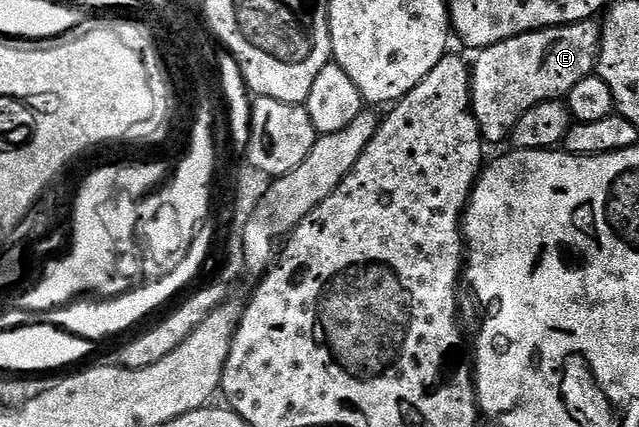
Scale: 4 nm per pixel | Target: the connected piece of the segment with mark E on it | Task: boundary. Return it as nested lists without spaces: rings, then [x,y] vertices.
[[[587,20],[584,22],[574,22],[570,26],[549,26],[547,30],[533,30],[530,34],[521,34],[515,38],[504,40],[495,46],[489,46],[487,50],[477,51],[475,58],[478,59],[472,62],[472,69],[470,72],[470,107],[474,109],[474,119],[478,125],[478,131],[482,133],[483,139],[487,142],[507,141],[514,130],[516,120],[520,120],[520,116],[524,116],[524,112],[528,112],[528,108],[536,108],[536,104],[544,104],[545,102],[565,99],[566,95],[572,92],[572,88],[576,88],[576,84],[580,84],[580,80],[591,77],[591,75],[595,73],[599,45],[599,23],[594,20]]]

